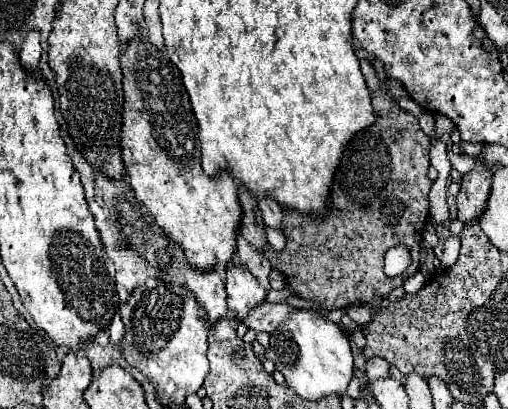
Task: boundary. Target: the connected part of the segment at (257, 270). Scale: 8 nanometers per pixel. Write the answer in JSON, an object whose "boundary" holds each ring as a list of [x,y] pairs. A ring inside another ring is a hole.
{"boundary":[[[241,234],[237,238],[237,258],[259,280],[259,284],[269,292],[271,290],[271,284],[269,284],[271,264],[261,252],[257,252],[253,246],[249,246],[249,242]]]}

